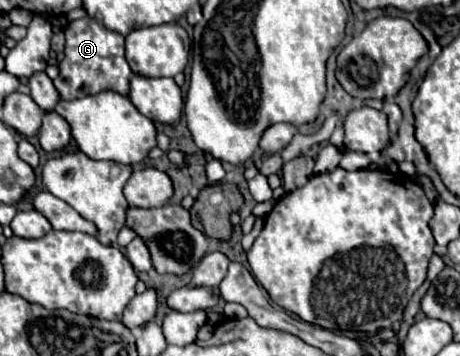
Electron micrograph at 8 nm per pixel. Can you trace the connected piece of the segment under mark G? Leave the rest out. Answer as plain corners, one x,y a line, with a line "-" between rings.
90,16
74,20
66,26
66,50
64,60
60,62
60,76
54,80
62,100
76,100
90,94
98,94
102,90
114,90
120,94
128,94
128,82
132,70
124,56
124,36
120,32
108,30
100,26

